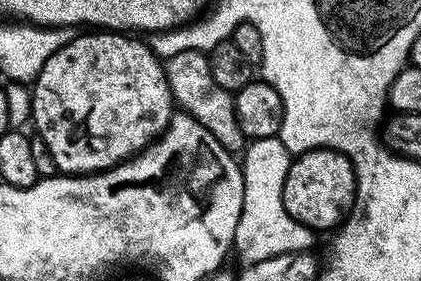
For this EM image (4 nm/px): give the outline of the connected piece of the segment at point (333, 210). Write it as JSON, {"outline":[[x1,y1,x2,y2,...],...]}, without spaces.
{"outline":[[306,151,292,158,284,181,283,201,289,217,301,225,316,233,330,232,342,224,355,206,355,166,340,151]]}

